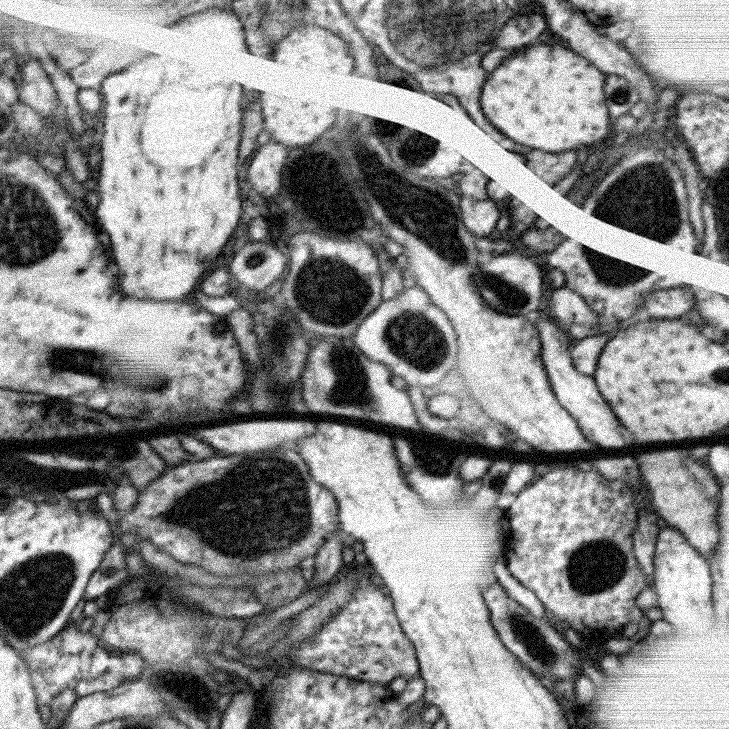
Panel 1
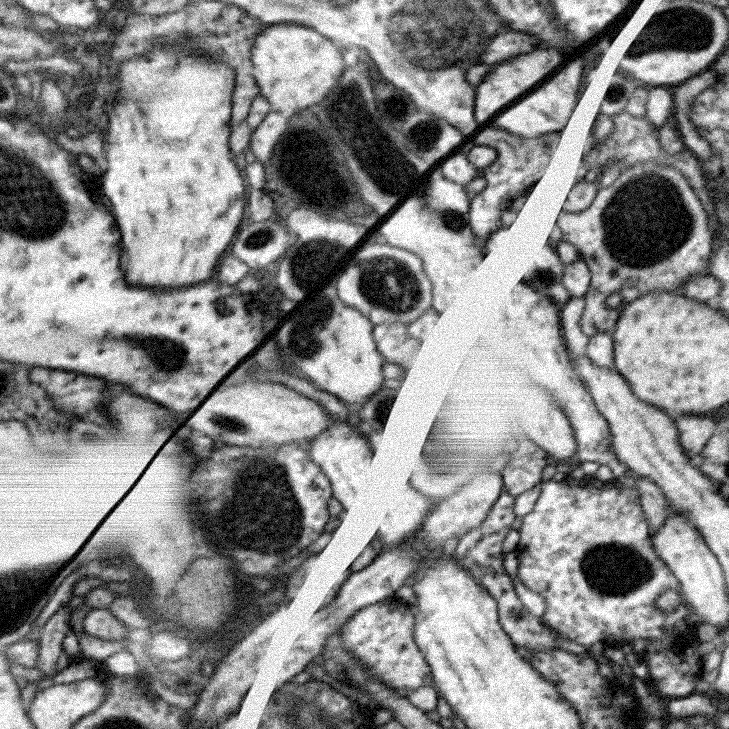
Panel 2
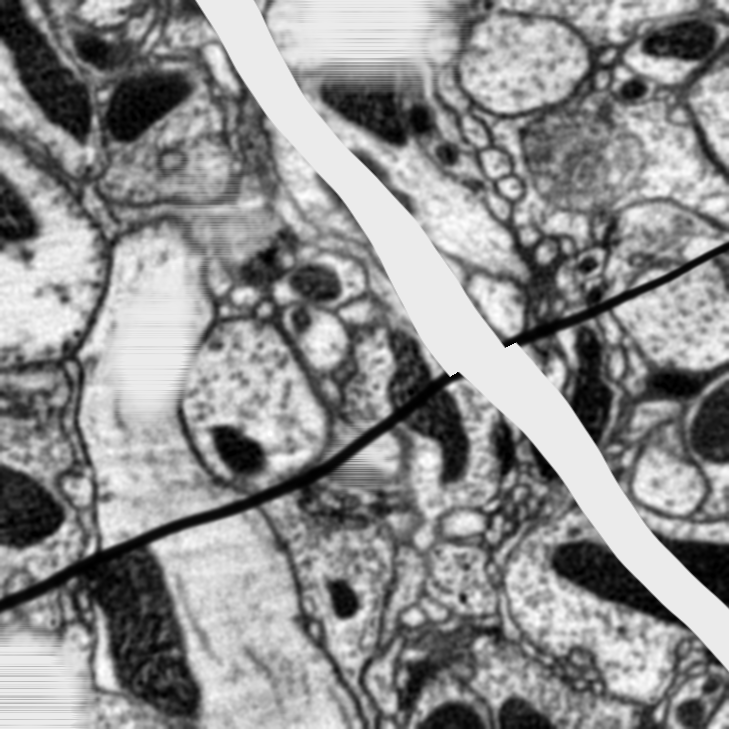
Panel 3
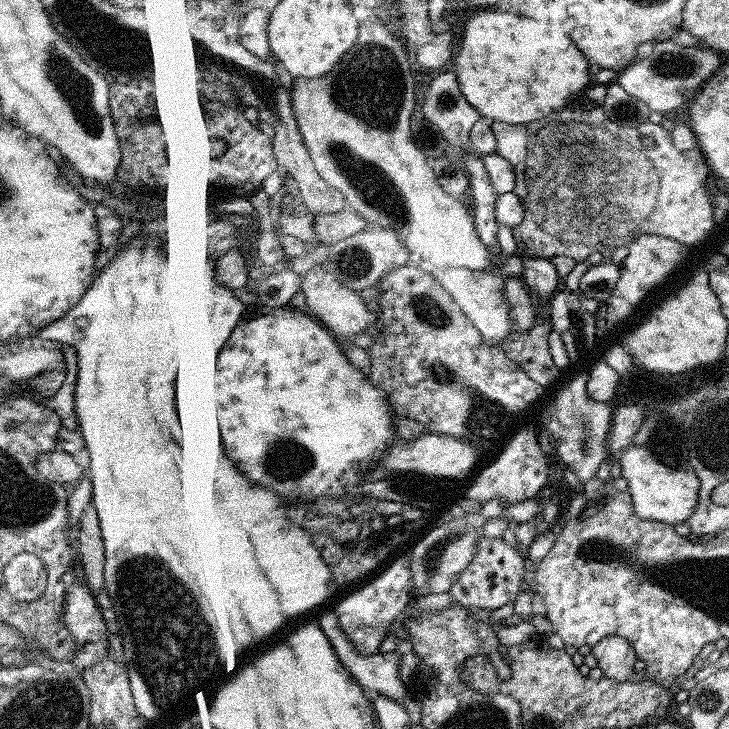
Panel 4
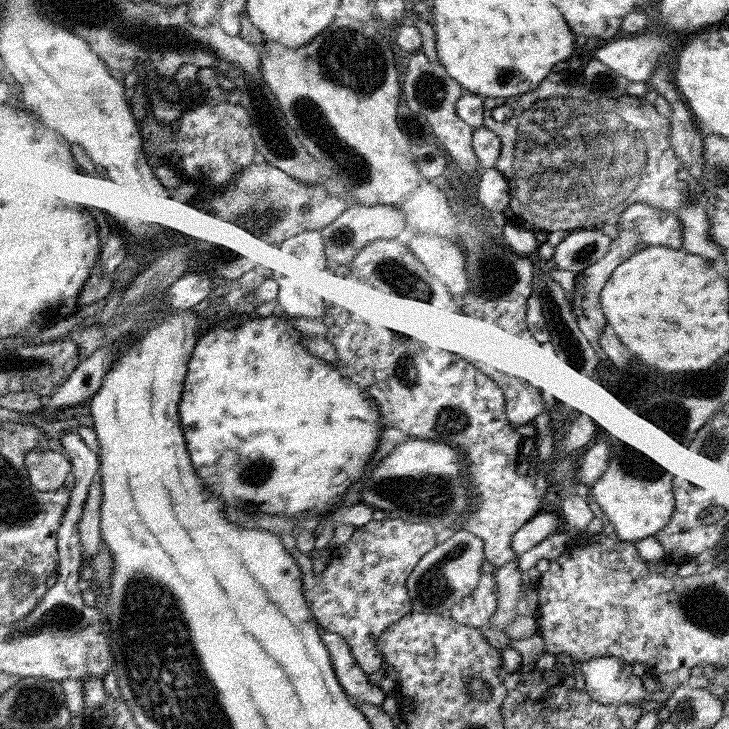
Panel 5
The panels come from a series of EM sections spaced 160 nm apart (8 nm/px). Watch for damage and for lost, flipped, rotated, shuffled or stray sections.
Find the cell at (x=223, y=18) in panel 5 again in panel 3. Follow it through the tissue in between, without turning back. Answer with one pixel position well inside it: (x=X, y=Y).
(x=215, y=55)

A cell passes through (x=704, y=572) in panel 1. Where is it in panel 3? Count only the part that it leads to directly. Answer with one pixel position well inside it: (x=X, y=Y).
(x=665, y=479)

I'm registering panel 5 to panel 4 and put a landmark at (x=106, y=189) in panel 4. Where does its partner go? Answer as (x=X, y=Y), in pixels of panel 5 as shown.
(x=126, y=172)

